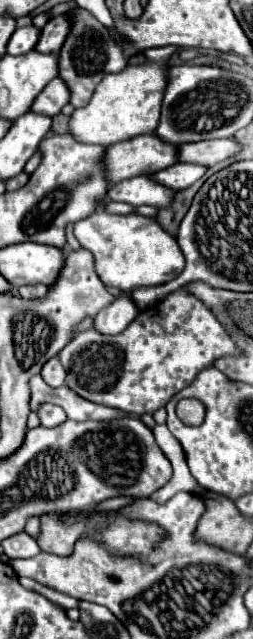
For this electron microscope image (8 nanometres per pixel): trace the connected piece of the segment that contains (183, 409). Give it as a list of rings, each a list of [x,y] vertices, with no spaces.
[[[182,399],[178,403],[178,419],[184,425],[200,425],[204,421],[204,405],[198,399]]]

